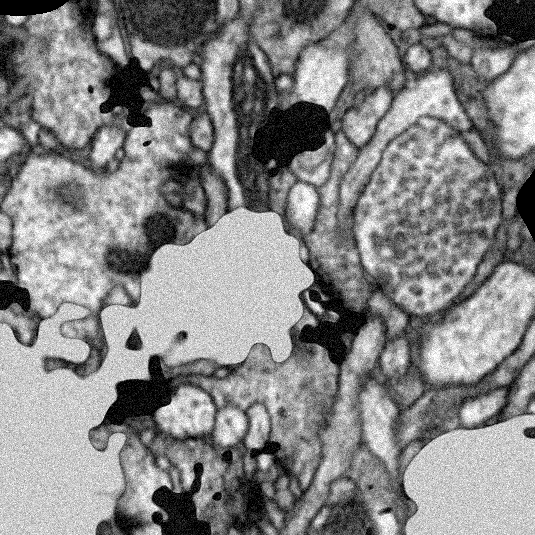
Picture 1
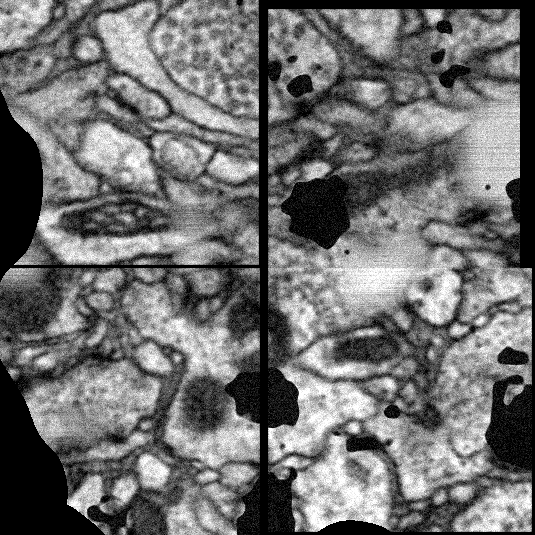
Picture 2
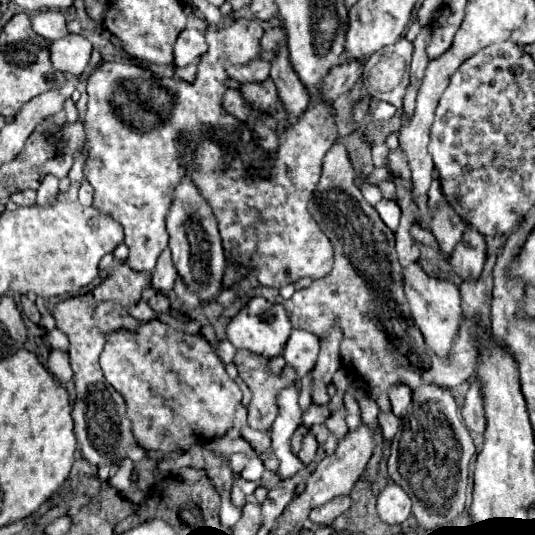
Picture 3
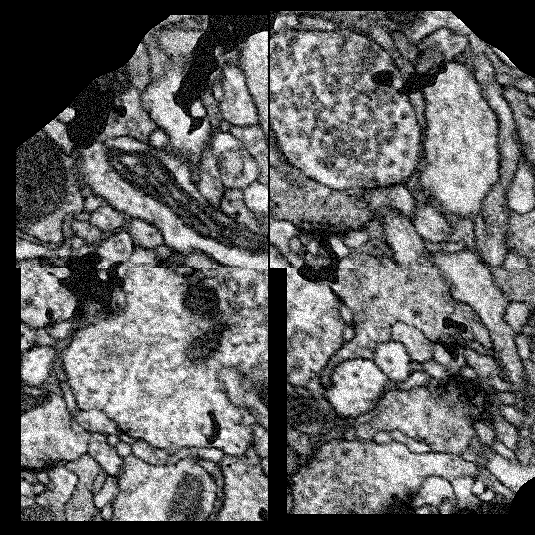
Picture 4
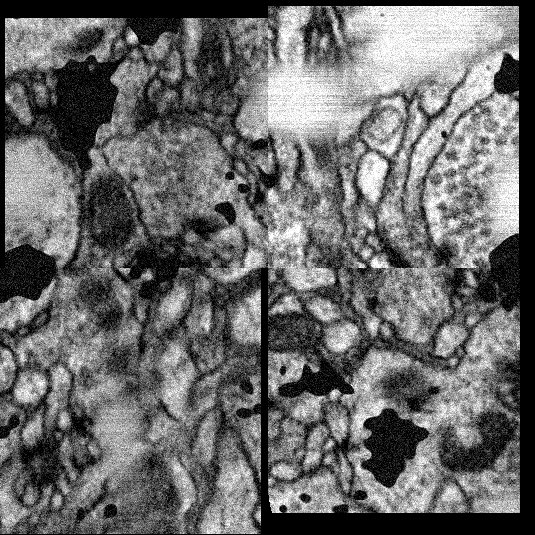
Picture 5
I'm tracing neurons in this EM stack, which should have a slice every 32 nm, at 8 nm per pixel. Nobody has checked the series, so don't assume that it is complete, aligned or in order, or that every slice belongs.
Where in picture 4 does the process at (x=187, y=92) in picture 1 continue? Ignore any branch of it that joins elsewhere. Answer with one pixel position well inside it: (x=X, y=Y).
(x=107, y=218)

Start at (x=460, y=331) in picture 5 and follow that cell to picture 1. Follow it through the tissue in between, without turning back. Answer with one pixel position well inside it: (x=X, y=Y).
(x=107, y=142)

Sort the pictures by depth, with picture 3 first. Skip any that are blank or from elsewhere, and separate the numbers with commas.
3, 2, 5, 1, 4

